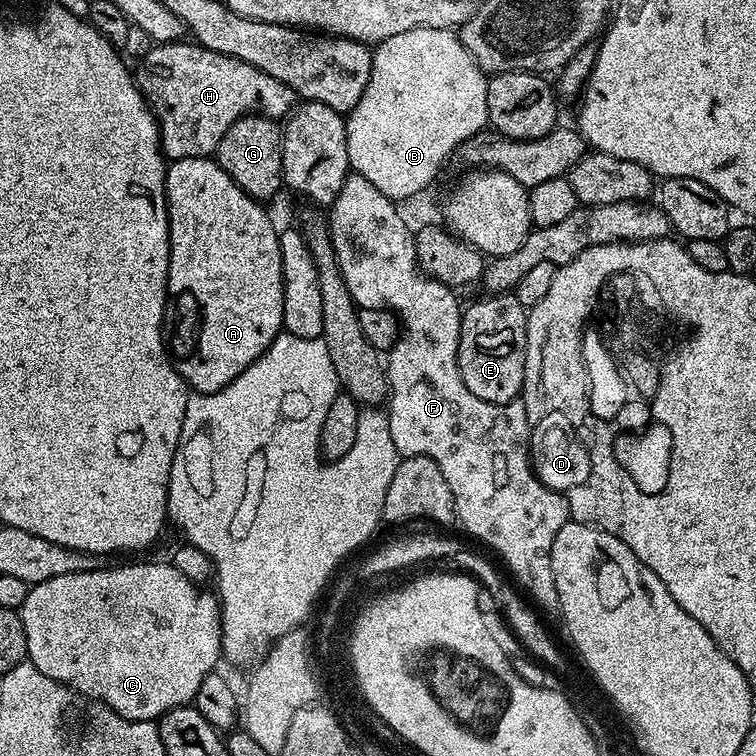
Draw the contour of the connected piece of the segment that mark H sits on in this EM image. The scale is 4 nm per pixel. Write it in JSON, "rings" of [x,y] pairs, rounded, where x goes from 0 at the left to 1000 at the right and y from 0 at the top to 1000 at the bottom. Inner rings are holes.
{"rings":[[[212,56],[183,79],[177,104],[212,168],[212,198],[224,213],[279,208],[299,172],[323,153],[351,153],[374,160],[394,136],[392,120],[368,103],[320,82],[313,74],[288,71],[258,56]]]}

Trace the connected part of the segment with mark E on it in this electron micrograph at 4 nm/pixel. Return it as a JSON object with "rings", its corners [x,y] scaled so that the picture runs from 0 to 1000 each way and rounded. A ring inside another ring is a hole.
{"rings":[[[640,389],[636,397],[612,409],[608,419],[608,446],[606,447],[606,489],[616,516],[638,532],[668,534],[684,528],[693,516],[696,495],[696,437],[698,435],[697,411],[680,389]]]}

